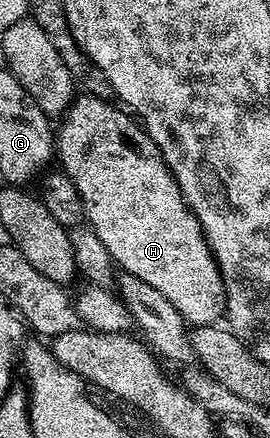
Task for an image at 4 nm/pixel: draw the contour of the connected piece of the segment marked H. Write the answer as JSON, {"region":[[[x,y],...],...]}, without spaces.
{"region":[[[89,93],[79,94],[66,110],[66,114],[61,116],[59,123],[62,124],[59,127],[57,124],[56,127],[56,159],[62,162],[59,163],[61,170],[65,171],[67,177],[76,185],[78,196],[82,199],[85,222],[96,233],[96,237],[100,237],[100,241],[104,241],[104,249],[108,249],[115,264],[125,274],[140,277],[140,281],[148,281],[148,285],[152,285],[152,289],[164,293],[164,297],[168,297],[168,301],[172,301],[172,305],[176,305],[178,312],[186,318],[187,324],[194,327],[203,327],[209,323],[217,324],[223,318],[226,310],[226,287],[222,284],[222,274],[218,268],[218,262],[214,260],[214,254],[210,252],[210,246],[206,240],[206,234],[202,231],[200,221],[190,211],[185,197],[182,196],[182,191],[178,188],[178,182],[174,180],[174,174],[168,169],[160,149],[152,141],[152,137],[146,132],[145,127],[133,114],[127,113],[121,106],[105,99],[99,99],[98,96]]]}

